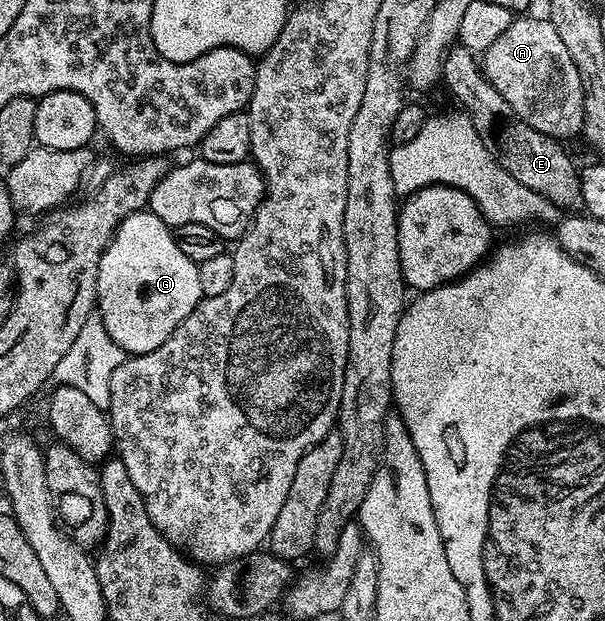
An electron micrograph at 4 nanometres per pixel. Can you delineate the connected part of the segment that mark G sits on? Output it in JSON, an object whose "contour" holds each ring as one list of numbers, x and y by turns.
{"contour":[[147,208,128,214,117,226,113,239,99,260,97,304,107,335,126,355,146,354,200,304,199,265,175,244,173,230]]}

